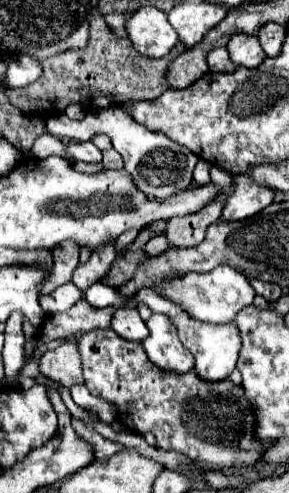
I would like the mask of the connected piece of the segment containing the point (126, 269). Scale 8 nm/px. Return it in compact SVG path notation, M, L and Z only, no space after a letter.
M151 229L139 231L137 239L135 239L133 243L129 243L129 245L125 247L125 251L121 251L121 253L115 257L115 261L113 261L113 265L111 265L111 269L109 269L109 273L101 279L101 283L109 285L109 287L119 287L119 285L125 283L129 277L133 277L133 273L135 273L139 261L143 261L143 259L147 257L145 251L143 251L143 247L145 247L145 243L147 243L151 237L153 237L153 231L151 231Z

